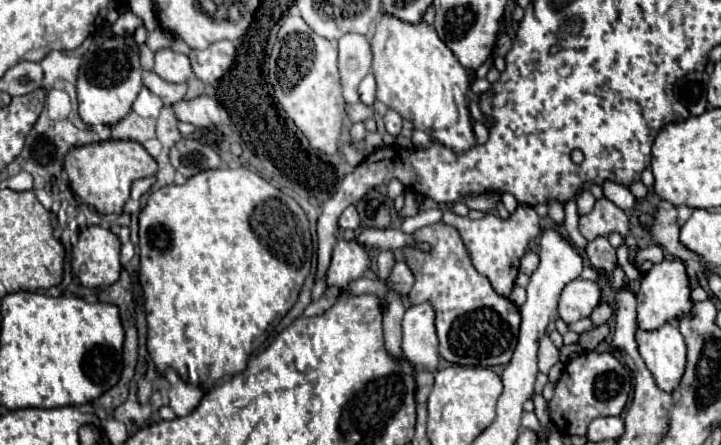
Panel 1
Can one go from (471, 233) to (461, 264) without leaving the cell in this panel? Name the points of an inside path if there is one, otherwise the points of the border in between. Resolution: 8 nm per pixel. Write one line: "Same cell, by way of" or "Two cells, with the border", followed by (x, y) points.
Two cells, with the border (446, 223), (451, 224), (460, 231), (460, 236), (464, 241), (464, 246), (466, 246), (470, 253), (474, 268), (480, 274), (487, 276)

